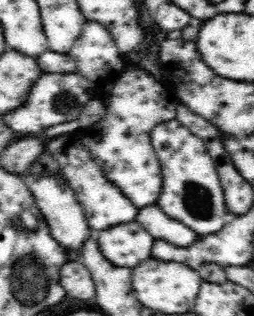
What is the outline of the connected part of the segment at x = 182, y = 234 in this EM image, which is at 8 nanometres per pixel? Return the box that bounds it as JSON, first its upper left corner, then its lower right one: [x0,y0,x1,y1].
[137,205,201,247]

